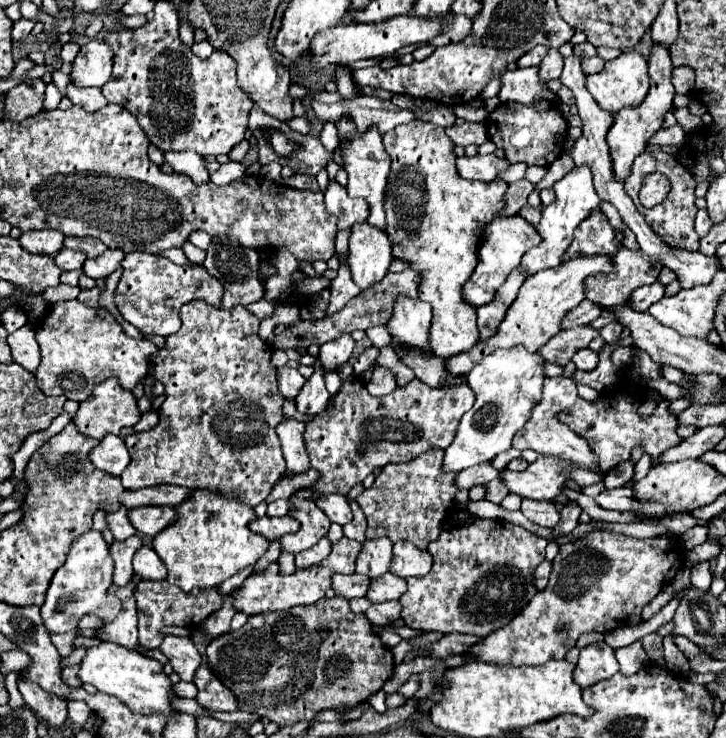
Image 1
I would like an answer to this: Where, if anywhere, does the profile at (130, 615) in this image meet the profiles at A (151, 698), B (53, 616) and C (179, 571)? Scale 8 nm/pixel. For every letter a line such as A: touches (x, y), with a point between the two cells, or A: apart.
A: touches (119, 644)
B: touches (119, 600)
C: apart

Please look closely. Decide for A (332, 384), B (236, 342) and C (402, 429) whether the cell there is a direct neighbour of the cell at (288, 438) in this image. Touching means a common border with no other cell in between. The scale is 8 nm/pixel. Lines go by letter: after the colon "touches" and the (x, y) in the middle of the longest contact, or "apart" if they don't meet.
A: apart
B: touches (280, 444)
C: touches (305, 446)

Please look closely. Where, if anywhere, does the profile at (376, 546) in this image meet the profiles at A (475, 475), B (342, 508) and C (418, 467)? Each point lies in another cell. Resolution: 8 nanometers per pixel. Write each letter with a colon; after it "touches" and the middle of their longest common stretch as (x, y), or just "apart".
A: apart
B: apart
C: touches (380, 538)

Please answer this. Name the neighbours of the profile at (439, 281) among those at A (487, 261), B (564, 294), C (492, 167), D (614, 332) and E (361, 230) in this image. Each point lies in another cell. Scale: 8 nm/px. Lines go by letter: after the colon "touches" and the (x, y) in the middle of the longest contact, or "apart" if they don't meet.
A: touches (470, 276)
B: touches (465, 351)
C: touches (470, 178)
D: apart
E: touches (390, 243)

